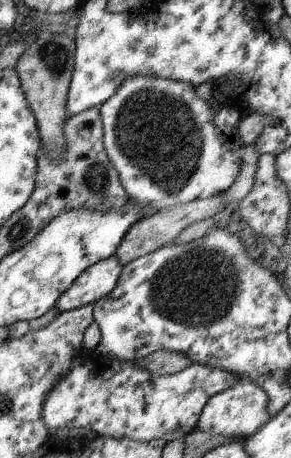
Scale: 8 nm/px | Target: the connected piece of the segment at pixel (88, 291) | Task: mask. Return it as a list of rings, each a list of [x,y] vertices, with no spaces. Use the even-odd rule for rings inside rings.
[[[117,255],[99,262],[87,270],[87,273],[83,274],[66,294],[63,294],[56,308],[64,313],[96,304],[99,300],[107,298],[121,282],[123,270],[125,265]]]

